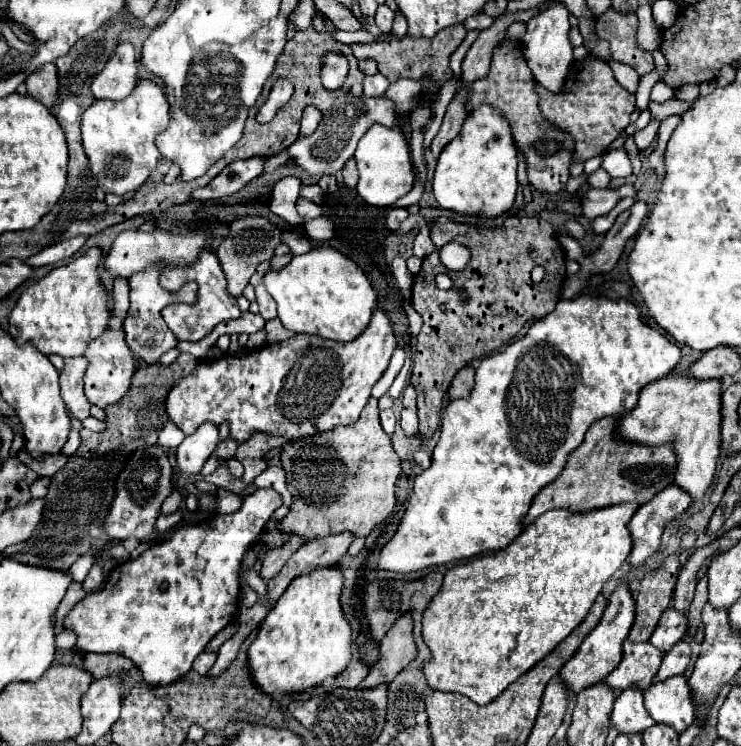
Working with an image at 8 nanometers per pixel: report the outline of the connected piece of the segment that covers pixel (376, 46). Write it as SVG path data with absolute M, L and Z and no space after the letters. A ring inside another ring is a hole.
M453 25L447 27L443 31L439 31L433 39L415 39L415 37L389 37L385 41L375 41L375 43L353 43L351 51L357 59L373 59L377 63L379 73L383 73L389 81L392 79L417 79L421 81L425 75L429 75L429 81L423 87L423 93L429 91L431 87L443 87L445 81L453 79L453 71L449 67L449 57L453 55L453 51L463 43L463 37L467 35L467 29L463 25Z

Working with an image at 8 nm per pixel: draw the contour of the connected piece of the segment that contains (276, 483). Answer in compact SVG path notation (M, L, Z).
M267 467L265 473L261 473L257 477L257 487L271 487L275 489L281 499L283 499L283 504L290 507L292 503L292 495L287 489L287 483L285 483L285 471L281 467Z

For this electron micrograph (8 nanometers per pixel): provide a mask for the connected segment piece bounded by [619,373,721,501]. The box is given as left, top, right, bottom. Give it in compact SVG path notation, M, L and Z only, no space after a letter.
M669 373L647 385L639 393L639 401L633 411L621 417L619 435L633 443L643 445L663 445L667 441L675 443L677 449L677 473L675 485L687 491L695 501L699 501L709 489L717 457L721 453L721 381L697 381L689 375Z

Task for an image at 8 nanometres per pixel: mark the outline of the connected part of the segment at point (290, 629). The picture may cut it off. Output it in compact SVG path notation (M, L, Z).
M315 569L309 575L297 577L281 595L273 611L267 613L257 639L247 651L253 685L257 683L265 695L303 693L309 687L321 685L327 677L339 675L349 665L353 641L351 627L339 603L341 587L341 569Z

